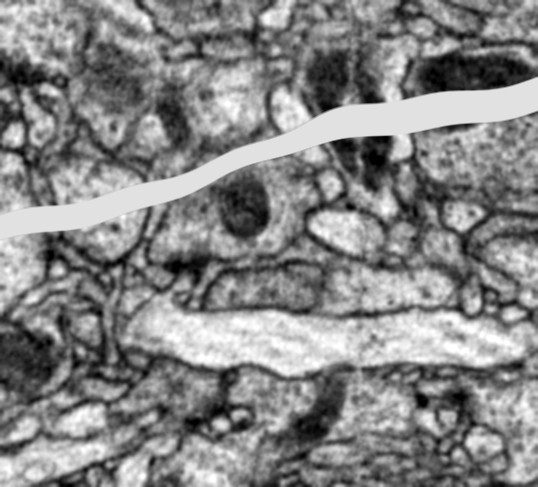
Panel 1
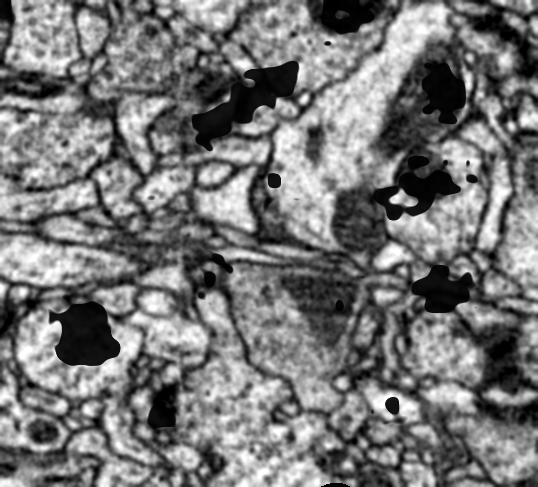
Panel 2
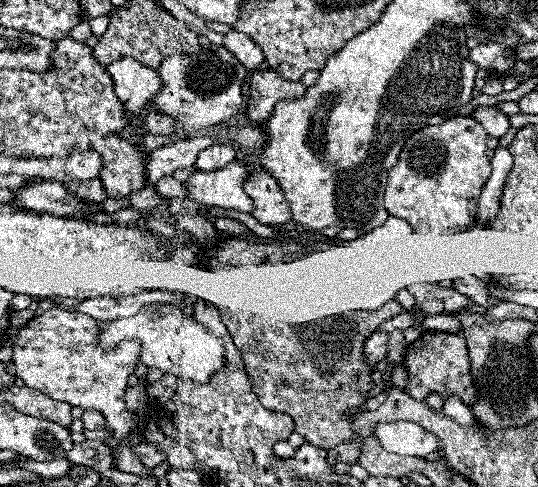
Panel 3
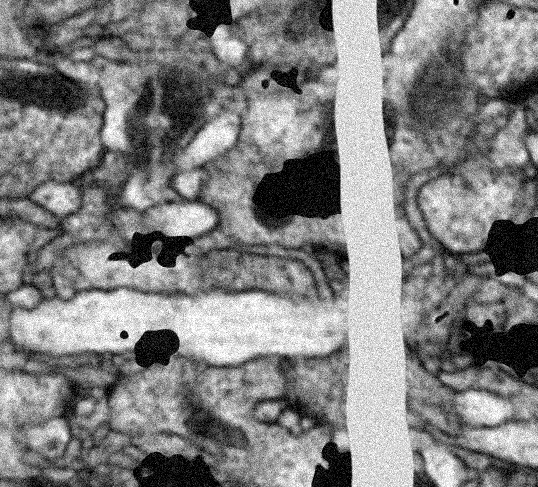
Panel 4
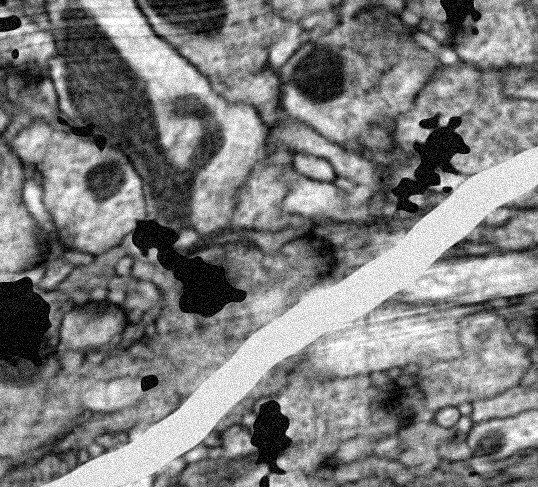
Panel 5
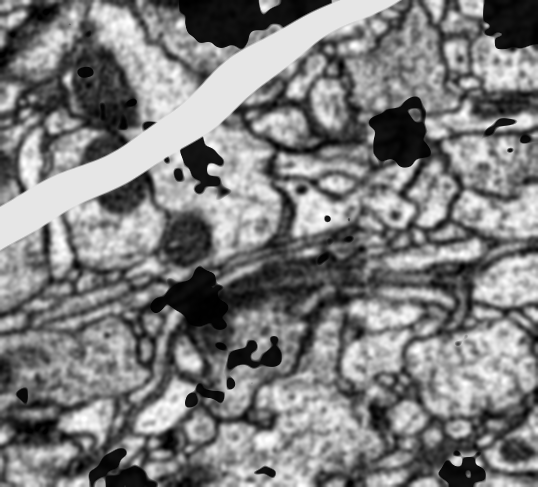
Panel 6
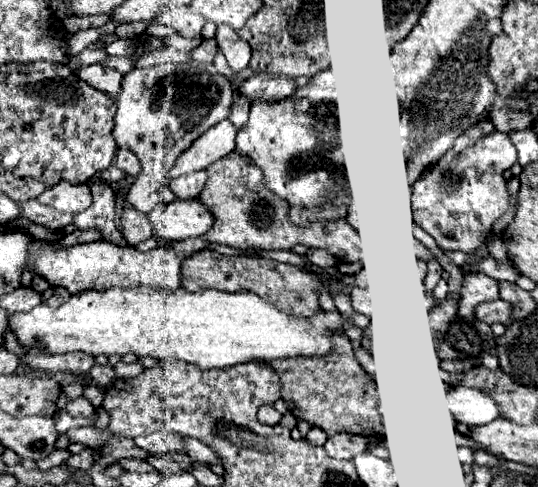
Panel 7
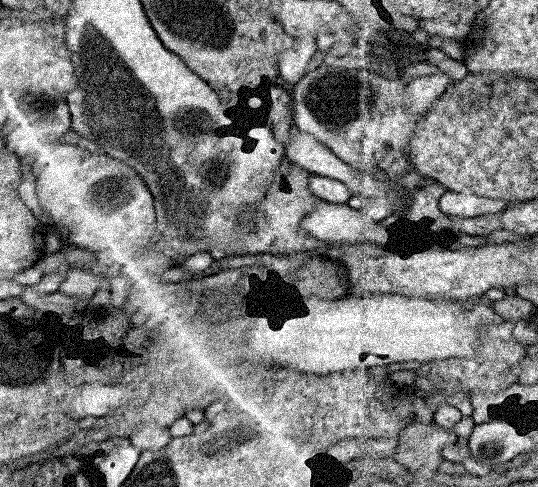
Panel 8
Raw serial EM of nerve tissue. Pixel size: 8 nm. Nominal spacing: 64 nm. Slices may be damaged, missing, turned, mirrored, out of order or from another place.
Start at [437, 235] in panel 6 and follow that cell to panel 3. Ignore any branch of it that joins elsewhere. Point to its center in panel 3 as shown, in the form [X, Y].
[94, 191]

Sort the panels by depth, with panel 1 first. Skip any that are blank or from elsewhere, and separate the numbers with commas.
1, 4, 7, 8, 5, 3, 2, 6

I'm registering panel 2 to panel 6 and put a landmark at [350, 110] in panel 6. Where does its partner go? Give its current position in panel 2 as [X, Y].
[196, 97]

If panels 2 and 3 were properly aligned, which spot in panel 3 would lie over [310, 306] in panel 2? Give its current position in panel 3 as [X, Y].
[311, 341]

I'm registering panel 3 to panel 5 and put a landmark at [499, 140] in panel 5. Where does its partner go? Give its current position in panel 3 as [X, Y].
[29, 115]

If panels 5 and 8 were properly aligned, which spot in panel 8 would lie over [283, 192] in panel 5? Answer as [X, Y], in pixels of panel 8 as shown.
[298, 214]

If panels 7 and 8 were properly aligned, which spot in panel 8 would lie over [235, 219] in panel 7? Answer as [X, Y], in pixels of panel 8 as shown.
[281, 224]

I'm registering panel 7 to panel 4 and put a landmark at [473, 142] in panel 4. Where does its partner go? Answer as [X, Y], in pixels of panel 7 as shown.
[468, 141]

